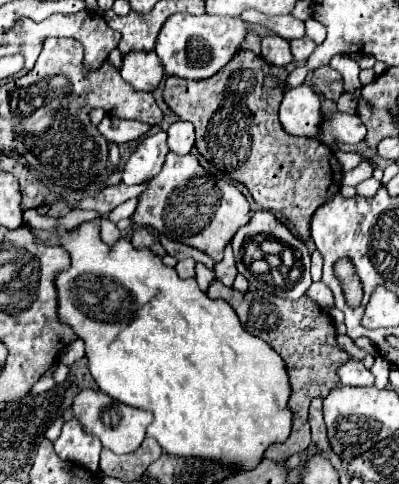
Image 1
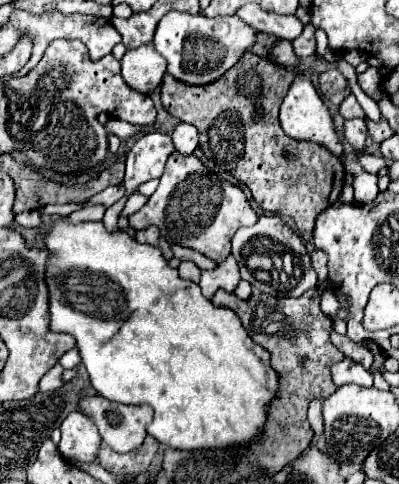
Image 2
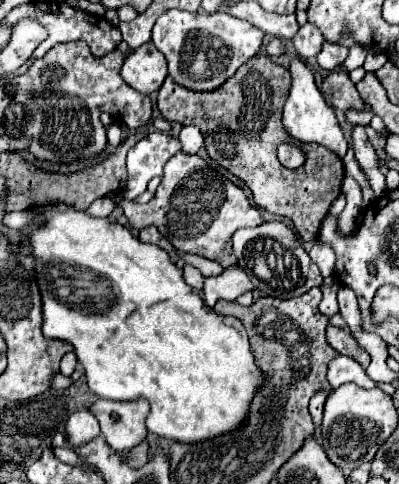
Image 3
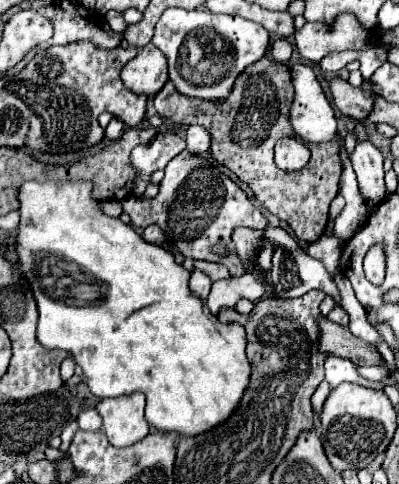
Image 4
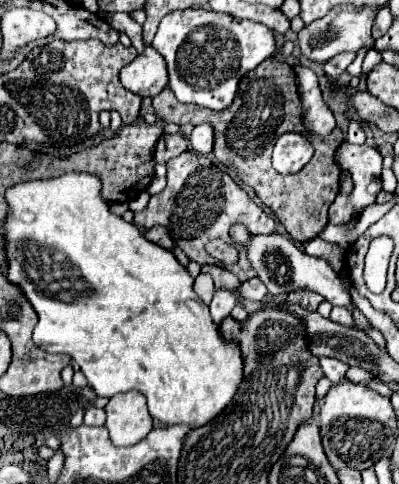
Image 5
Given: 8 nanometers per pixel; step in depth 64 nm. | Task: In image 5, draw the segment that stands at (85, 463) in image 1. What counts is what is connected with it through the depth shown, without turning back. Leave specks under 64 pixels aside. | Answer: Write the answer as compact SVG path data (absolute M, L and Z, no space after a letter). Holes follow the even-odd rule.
M88 408L84 414L84 424L86 426L104 426L104 410L102 408Z

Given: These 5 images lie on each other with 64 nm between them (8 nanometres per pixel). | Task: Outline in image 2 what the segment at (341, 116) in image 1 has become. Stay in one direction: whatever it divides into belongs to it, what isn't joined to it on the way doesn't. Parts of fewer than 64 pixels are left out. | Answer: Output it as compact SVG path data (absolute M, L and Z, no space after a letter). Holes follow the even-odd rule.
M352 118L352 120L344 120L344 138L356 146L356 150L360 150L366 142L366 124L362 118Z

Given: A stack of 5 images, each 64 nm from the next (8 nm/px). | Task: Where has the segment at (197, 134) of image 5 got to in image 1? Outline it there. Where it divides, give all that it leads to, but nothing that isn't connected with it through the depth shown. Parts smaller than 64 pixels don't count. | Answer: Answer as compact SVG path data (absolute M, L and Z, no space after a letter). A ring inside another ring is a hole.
M178 120L168 128L168 148L176 154L188 154L194 146L194 126Z

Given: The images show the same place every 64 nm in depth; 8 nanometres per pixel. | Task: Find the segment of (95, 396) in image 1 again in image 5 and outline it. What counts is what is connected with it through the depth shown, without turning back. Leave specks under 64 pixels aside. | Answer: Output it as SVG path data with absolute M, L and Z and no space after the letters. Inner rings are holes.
M140 392L112 396L104 410L106 428L114 446L132 446L152 430L152 418Z

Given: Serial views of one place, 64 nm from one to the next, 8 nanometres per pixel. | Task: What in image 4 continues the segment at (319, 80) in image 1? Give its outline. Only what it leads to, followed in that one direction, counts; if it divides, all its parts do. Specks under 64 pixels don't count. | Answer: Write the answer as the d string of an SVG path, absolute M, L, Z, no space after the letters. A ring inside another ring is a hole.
M334 76L330 80L330 92L332 92L336 108L344 116L350 116L356 120L366 118L374 106L374 98L368 92L350 86L350 82L340 76Z

